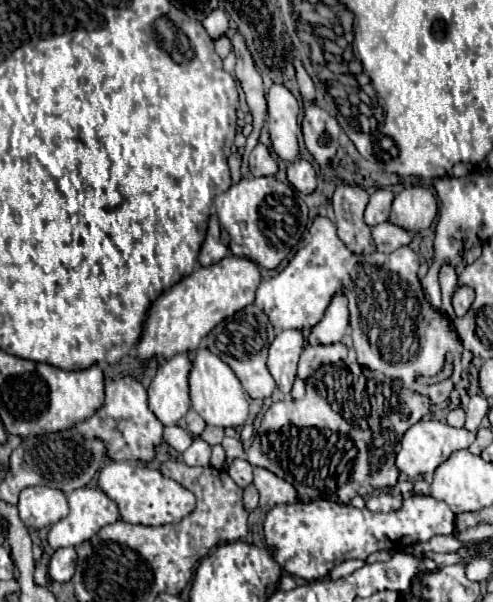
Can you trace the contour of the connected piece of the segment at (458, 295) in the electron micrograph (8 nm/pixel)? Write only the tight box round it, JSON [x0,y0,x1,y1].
[452,287,474,317]

